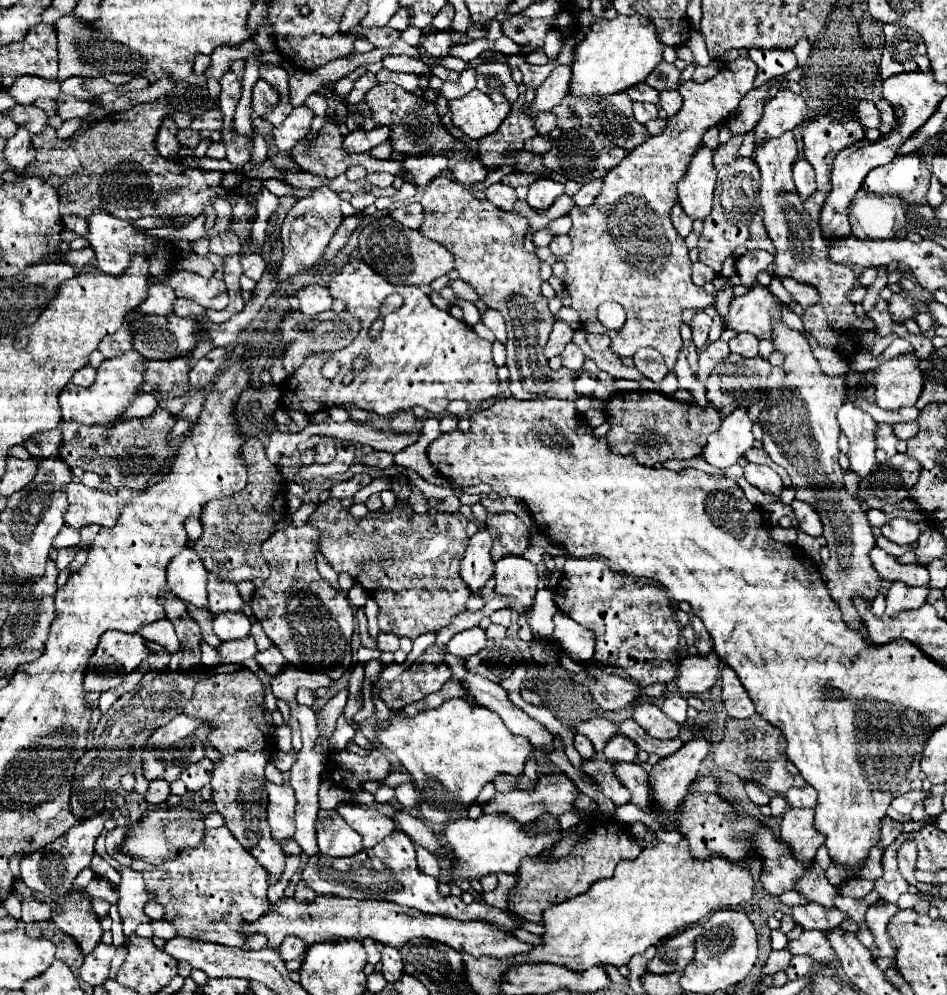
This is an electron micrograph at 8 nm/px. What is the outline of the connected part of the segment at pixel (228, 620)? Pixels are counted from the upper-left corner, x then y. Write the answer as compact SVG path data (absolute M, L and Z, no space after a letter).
M224 611L214 615L214 633L222 641L232 641L232 639L244 639L250 633L250 619L244 613L234 613L234 611Z

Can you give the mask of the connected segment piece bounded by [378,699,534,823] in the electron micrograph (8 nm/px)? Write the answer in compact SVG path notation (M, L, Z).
M448 699L442 707L418 713L414 719L394 713L394 721L378 731L378 741L388 747L410 773L416 789L420 791L420 813L430 823L448 823L460 819L462 811L466 811L476 801L486 783L492 783L498 775L522 775L526 761L534 759L534 747L530 747L526 737L510 733L494 711L478 705L474 707L464 699Z

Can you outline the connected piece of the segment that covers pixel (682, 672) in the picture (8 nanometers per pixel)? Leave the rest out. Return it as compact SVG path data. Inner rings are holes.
M712 649L708 655L686 657L678 665L678 687L682 693L704 693L716 685L720 671L720 659Z

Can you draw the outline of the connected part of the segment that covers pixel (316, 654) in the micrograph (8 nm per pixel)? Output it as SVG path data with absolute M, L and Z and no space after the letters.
M306 523L300 529L288 525L286 529L272 533L262 543L262 555L270 565L270 577L256 589L252 611L270 641L280 649L290 665L306 671L322 671L330 675L330 679L338 681L346 669L354 667L350 649L354 611L348 597L326 583L316 571L314 557L318 541L318 527Z

